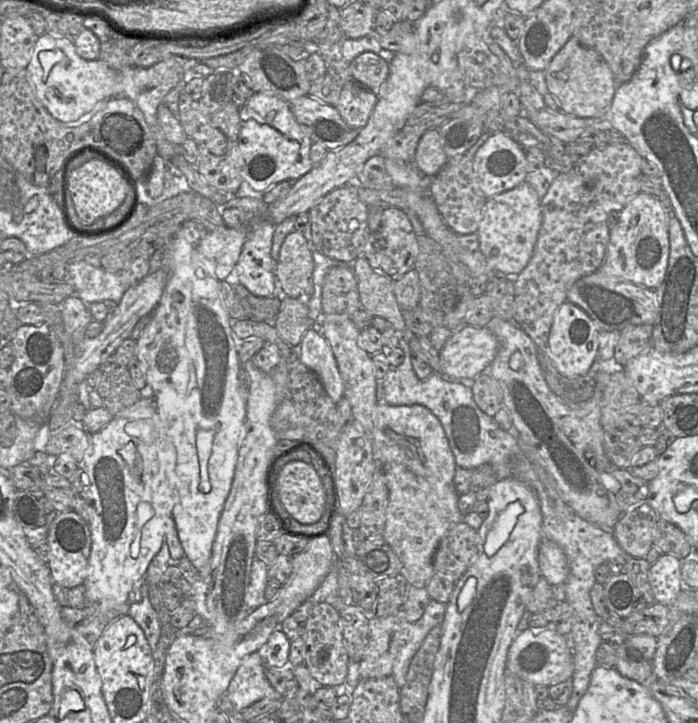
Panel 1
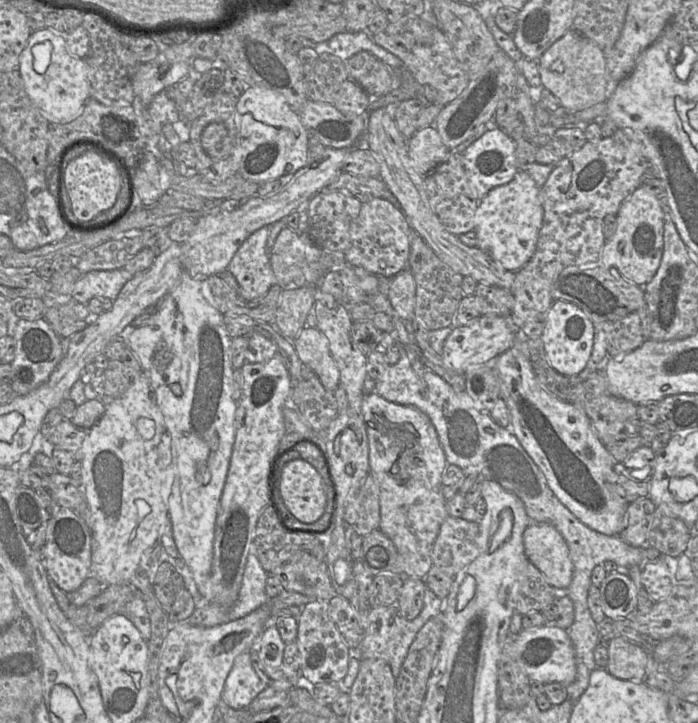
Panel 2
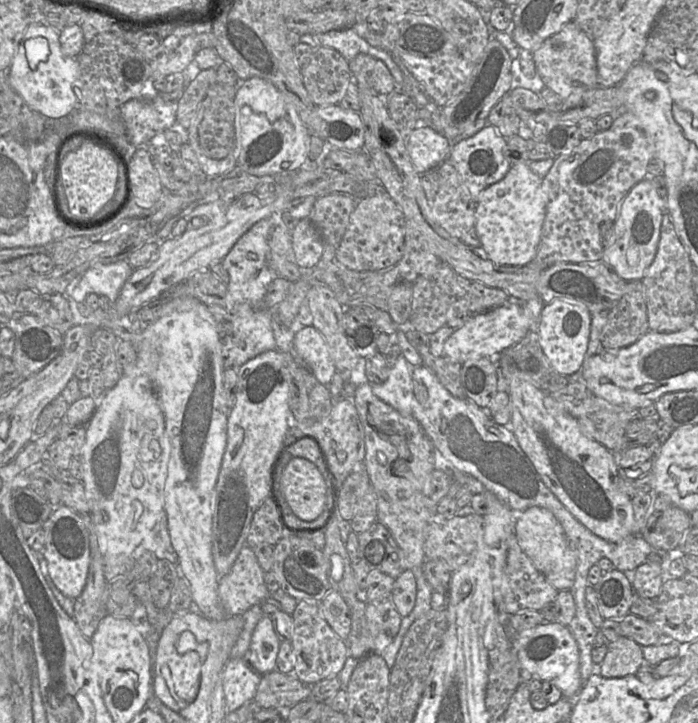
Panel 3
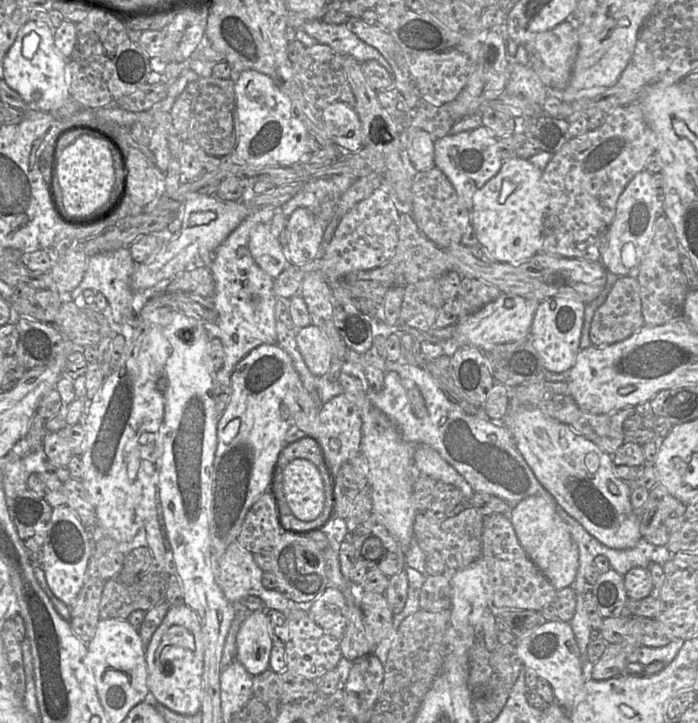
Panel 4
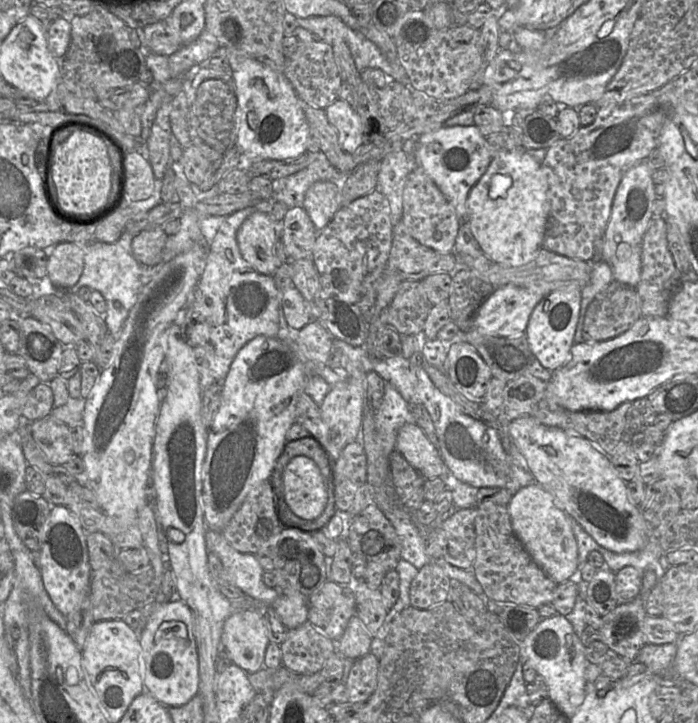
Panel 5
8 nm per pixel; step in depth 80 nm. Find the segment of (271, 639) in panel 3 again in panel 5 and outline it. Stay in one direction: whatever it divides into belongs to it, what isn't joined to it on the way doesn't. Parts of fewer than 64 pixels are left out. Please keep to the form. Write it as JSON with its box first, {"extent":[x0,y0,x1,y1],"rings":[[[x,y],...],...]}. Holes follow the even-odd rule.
{"extent":[221,609,269,673],"rings":[[[258,609],[235,610],[224,621],[221,647],[231,661],[247,673],[264,667],[269,643],[263,613]]]}

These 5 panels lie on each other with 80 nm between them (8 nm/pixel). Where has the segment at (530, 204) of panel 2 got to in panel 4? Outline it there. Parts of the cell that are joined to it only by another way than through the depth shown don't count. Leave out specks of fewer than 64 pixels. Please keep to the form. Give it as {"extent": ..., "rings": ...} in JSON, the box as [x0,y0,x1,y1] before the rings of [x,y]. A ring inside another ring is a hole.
{"extent":[471,159,548,265],"rings":[[[526,159],[504,161],[498,174],[473,197],[471,225],[478,245],[500,263],[521,265],[539,253],[548,198],[542,186],[542,171]]]}

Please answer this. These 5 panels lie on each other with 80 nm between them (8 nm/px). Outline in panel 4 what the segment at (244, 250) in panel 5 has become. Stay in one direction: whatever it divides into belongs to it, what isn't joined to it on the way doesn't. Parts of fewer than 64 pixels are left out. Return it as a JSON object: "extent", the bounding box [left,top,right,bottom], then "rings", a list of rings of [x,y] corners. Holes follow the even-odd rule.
{"extent":[249,224,290,278],"rings":[[[258,224],[250,232],[249,250],[260,268],[276,278],[290,263],[269,224]]]}

